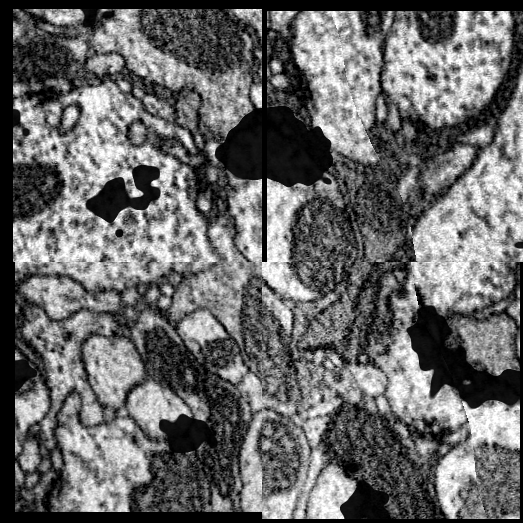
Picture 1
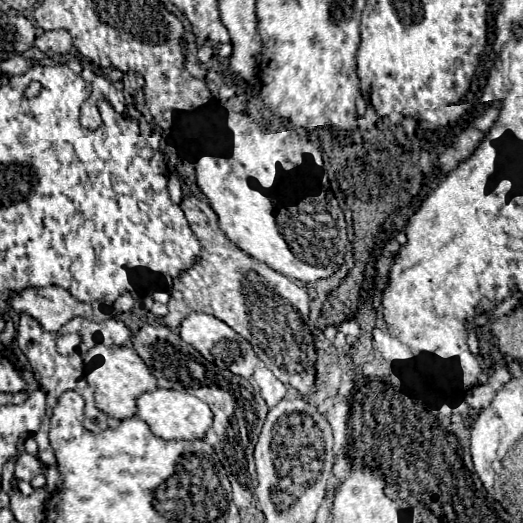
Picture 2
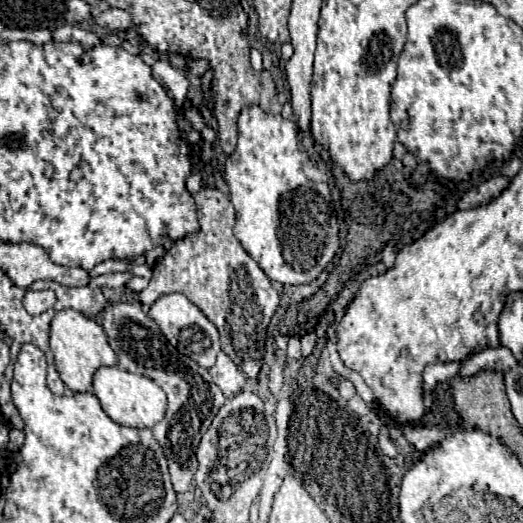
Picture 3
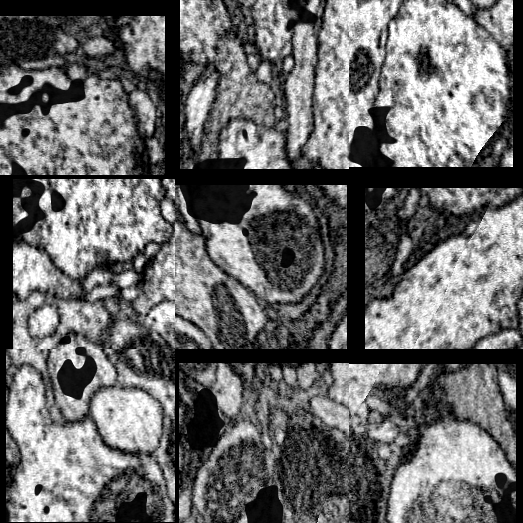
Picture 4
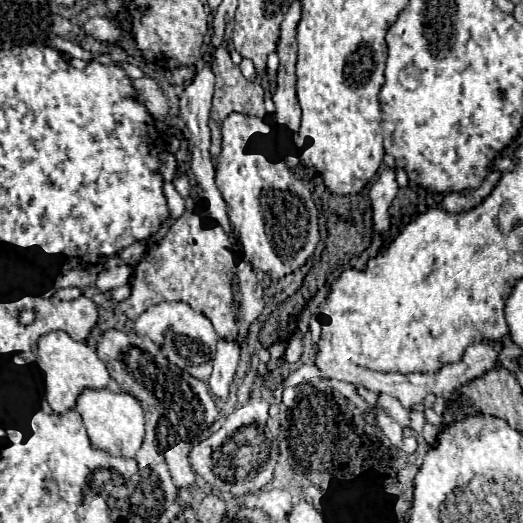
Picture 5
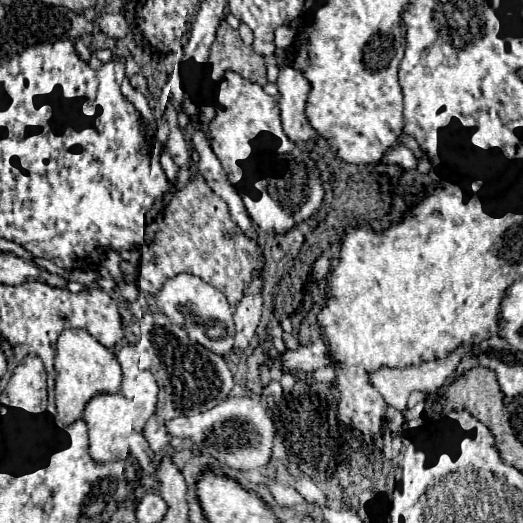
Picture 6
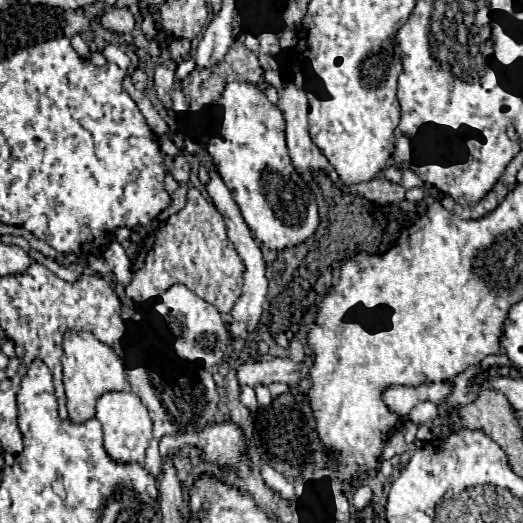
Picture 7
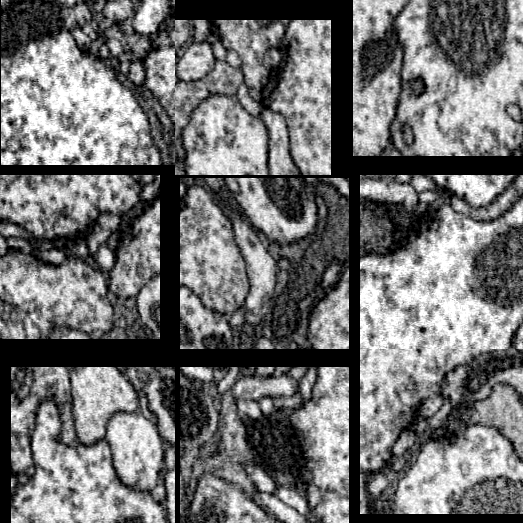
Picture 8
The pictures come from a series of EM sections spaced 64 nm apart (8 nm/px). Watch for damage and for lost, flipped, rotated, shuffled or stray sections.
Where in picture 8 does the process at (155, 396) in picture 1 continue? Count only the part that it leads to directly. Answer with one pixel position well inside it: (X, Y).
(138, 453)

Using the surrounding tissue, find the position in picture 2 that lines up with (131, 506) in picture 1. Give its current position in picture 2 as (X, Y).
(150, 502)

